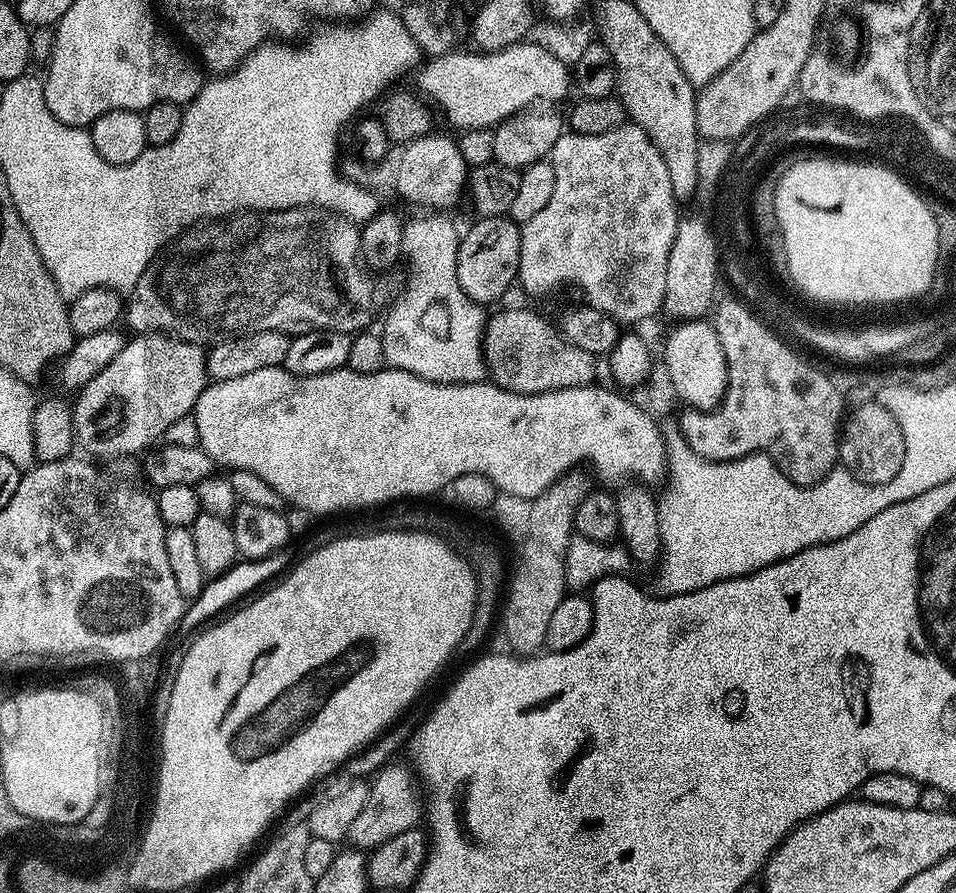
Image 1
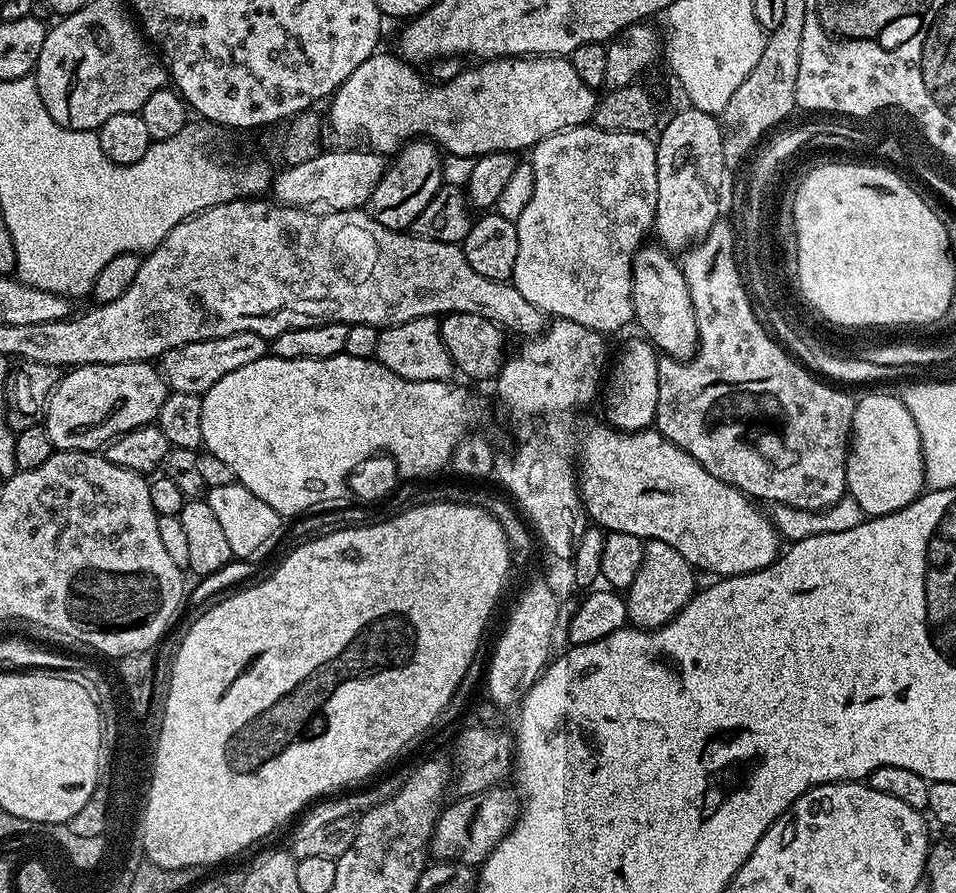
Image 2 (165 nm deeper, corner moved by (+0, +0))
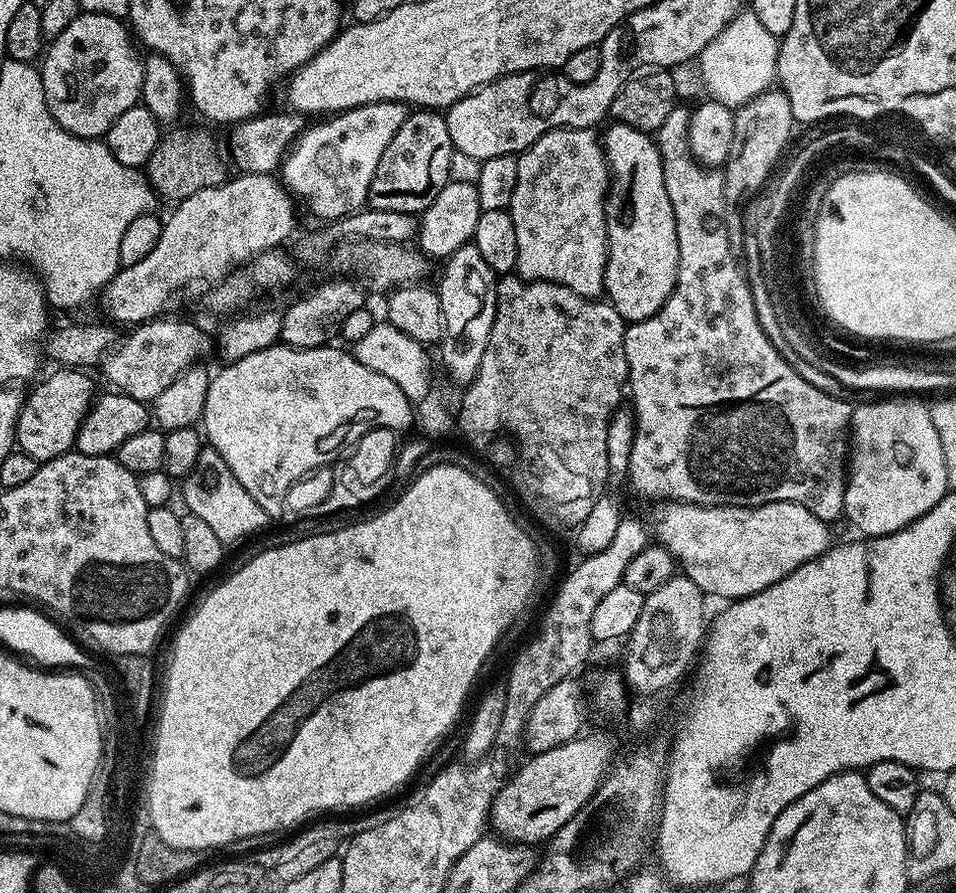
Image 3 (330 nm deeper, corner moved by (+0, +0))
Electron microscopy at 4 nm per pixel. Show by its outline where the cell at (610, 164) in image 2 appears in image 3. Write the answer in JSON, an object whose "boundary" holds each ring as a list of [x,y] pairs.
{"boundary":[[[553,128],[551,132],[542,134],[542,138],[533,142],[525,152],[519,153],[516,156],[516,161],[518,162],[518,182],[514,186],[514,198],[510,209],[514,222],[514,234],[518,238],[518,258],[516,259],[515,271],[521,280],[541,280],[551,284],[561,284],[570,290],[574,290],[574,294],[579,296],[599,297],[604,292],[604,271],[608,261],[608,235],[606,234],[604,202],[610,183],[608,159],[604,156],[601,137],[590,128]]]}

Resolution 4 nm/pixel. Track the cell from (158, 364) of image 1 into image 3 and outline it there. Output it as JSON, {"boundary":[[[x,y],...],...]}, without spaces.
{"boundary":[[[67,366],[61,367],[60,372],[52,372],[36,389],[25,395],[24,405],[20,411],[20,417],[16,423],[16,448],[21,452],[30,454],[38,462],[53,460],[64,452],[73,451],[76,443],[76,435],[86,418],[88,409],[92,406],[94,391],[92,392],[92,380],[89,373],[84,370],[77,370]]]}

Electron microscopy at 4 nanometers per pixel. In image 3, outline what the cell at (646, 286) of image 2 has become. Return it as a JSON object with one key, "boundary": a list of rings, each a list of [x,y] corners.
{"boundary":[[[615,122],[609,123],[604,130],[602,143],[610,173],[608,194],[604,202],[606,234],[608,235],[608,261],[604,271],[604,292],[607,303],[612,304],[614,310],[618,310],[618,314],[625,322],[635,322],[653,316],[676,289],[678,230],[674,222],[674,206],[670,206],[670,194],[666,194],[662,158],[656,148],[655,139],[649,133],[640,132],[634,126]]]}

